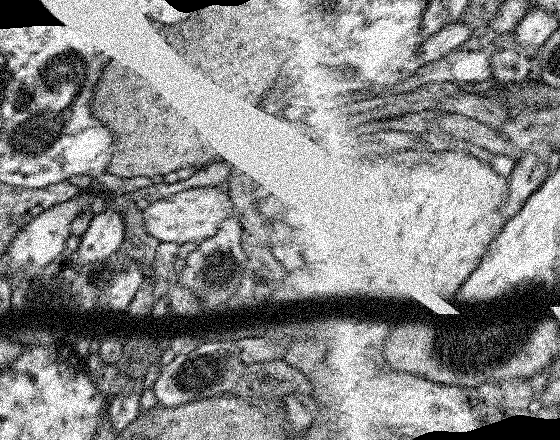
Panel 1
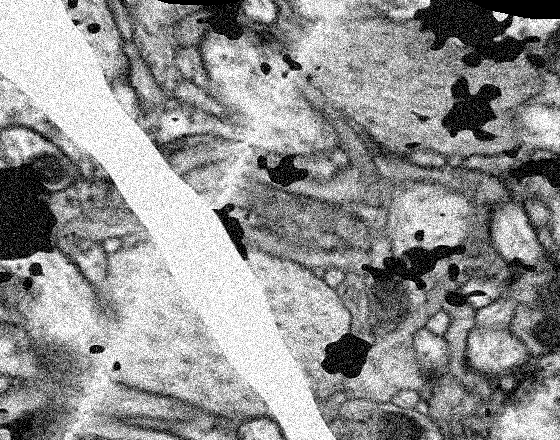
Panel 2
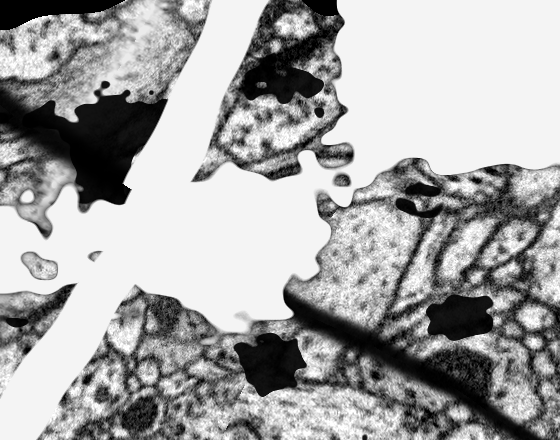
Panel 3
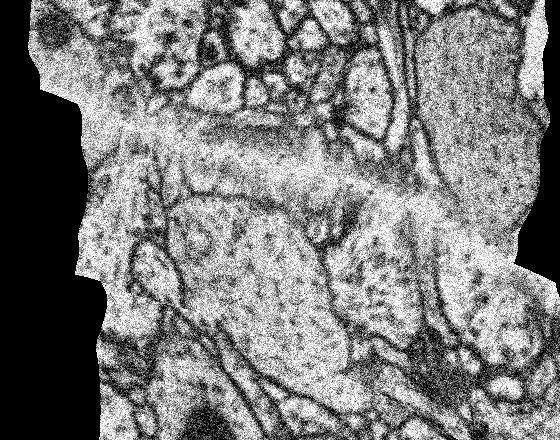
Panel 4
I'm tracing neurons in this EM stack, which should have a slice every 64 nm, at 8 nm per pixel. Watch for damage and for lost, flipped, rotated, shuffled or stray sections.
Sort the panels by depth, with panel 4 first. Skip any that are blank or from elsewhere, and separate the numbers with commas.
4, 3, 2, 1

